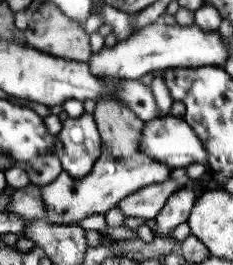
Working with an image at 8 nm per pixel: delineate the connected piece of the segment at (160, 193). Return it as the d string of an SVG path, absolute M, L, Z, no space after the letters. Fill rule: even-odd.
M171 179L143 186L144 188L122 198L120 203L116 204L116 208L124 216L153 219L170 195L178 191L179 186L185 186L185 184L178 185Z

